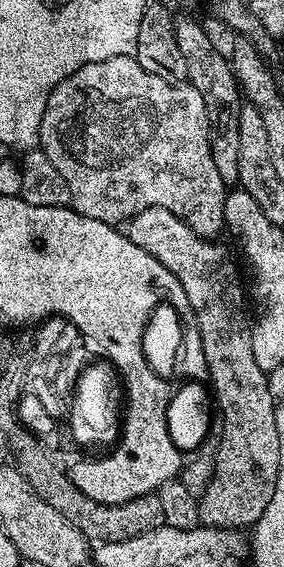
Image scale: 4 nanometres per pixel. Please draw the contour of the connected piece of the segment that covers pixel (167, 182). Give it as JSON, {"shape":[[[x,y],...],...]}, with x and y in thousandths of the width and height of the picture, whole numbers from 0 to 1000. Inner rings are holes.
{"shape":[[[394,97],[363,108],[335,108],[292,115],[250,136],[204,150],[173,168],[165,185],[151,192],[151,213],[144,215],[144,249],[137,259],[158,266],[165,277],[246,335],[246,354],[257,370],[278,374],[292,383],[320,383],[335,390],[363,390],[401,397],[451,395],[489,376],[504,376],[535,365],[570,365],[616,383],[630,383],[658,399],[715,422],[746,423],[750,414],[785,407],[792,400],[792,346],[799,325],[785,312],[771,312],[771,298],[757,298],[757,277],[743,277],[743,249],[736,247],[736,208],[715,171],[701,171],[701,157],[687,157],[662,143],[574,143],[574,136],[546,136],[546,129],[518,129],[504,115],[468,97]]]}

